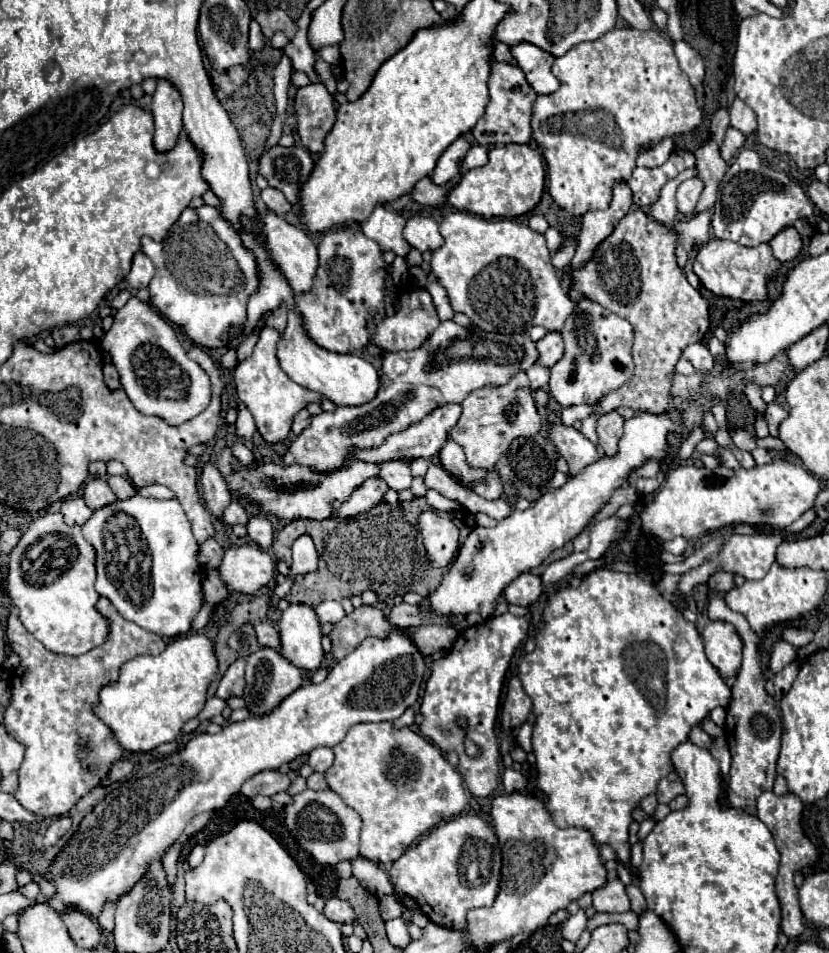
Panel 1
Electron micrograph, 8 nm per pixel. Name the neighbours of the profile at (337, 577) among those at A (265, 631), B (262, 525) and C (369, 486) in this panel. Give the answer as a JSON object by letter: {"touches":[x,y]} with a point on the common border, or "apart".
{"A":"apart","B":{"touches":[272,540]},"C":{"touches":[358,514]}}

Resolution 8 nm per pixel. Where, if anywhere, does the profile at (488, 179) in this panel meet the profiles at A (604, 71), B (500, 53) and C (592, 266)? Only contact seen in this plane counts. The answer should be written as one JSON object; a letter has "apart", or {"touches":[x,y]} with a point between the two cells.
{"A":{"touches":[544,161]},"B":"apart","C":"apart"}

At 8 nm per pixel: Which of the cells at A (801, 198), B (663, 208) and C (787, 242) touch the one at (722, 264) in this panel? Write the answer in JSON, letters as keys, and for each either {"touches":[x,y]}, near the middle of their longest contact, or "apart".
{"A":{"touches":[739,243]},"B":"apart","C":{"touches":[773,254]}}

